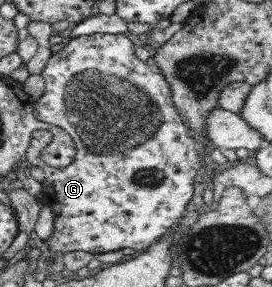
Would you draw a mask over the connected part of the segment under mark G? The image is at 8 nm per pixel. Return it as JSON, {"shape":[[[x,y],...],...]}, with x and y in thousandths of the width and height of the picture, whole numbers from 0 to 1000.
{"shape":[[[349,115],[298,122],[261,139],[228,174],[195,185],[151,251],[165,286],[165,310],[147,341],[125,348],[118,394],[140,422],[239,449],[268,477],[283,519],[283,547],[268,571],[235,585],[191,585],[165,568],[147,571],[147,477],[132,477],[132,491],[118,491],[118,519],[103,519],[103,547],[88,547],[88,575],[140,575],[165,603],[158,704],[199,746],[199,805],[191,805],[191,819],[176,833],[154,836],[169,895],[199,895],[210,882],[246,885],[268,875],[397,882],[397,875],[449,871],[456,861],[478,861],[478,868],[493,871],[537,871],[563,850],[559,843],[603,822],[632,784],[654,777],[676,749],[684,714],[699,707],[706,679],[713,679],[713,617],[721,617],[728,589],[743,582],[721,488],[691,460],[688,429],[654,401],[610,272],[596,268],[592,254],[570,254],[544,237],[537,216],[500,202],[493,195],[493,164],[493,146],[474,118]]]}

